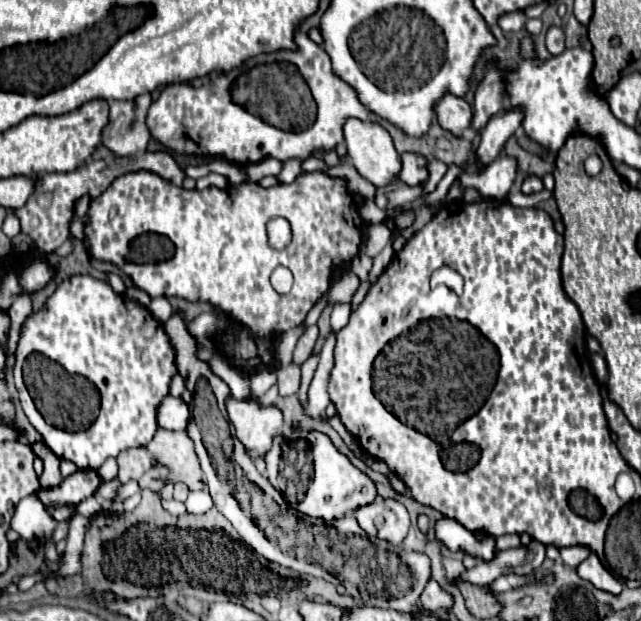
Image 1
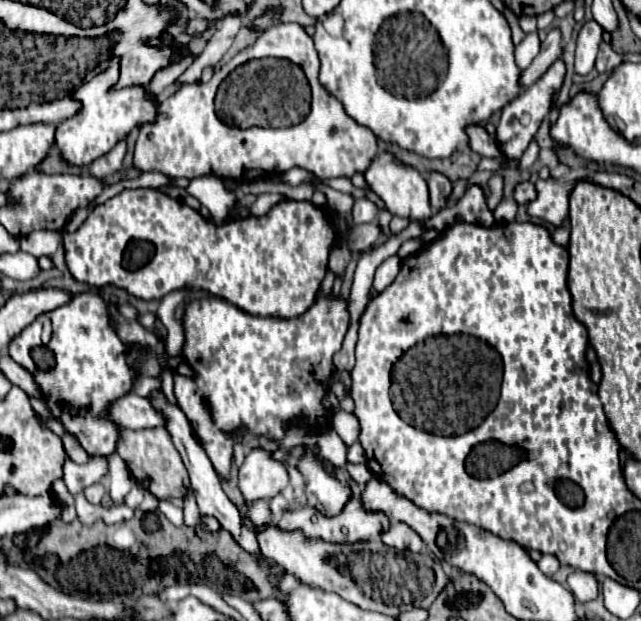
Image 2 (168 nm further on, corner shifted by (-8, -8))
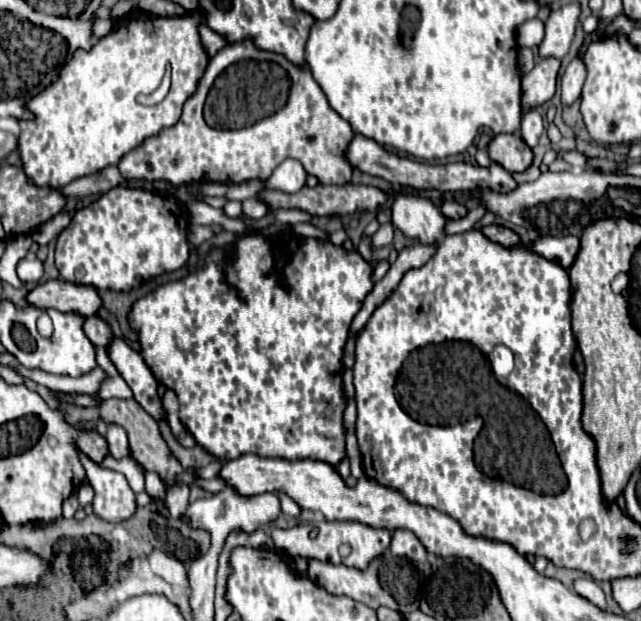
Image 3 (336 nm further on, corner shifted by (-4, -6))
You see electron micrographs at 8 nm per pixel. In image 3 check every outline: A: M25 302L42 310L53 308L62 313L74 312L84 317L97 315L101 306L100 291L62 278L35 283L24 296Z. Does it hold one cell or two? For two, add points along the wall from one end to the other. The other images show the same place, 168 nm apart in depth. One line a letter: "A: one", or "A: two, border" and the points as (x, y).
A: one

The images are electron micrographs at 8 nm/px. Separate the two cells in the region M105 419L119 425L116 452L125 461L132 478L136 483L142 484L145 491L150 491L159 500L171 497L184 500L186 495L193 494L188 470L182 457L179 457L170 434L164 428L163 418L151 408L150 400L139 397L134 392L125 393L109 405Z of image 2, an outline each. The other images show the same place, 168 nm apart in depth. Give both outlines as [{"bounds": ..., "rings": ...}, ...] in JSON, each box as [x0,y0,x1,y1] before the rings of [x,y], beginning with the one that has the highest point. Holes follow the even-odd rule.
[{"bounds":[105,392,164,429],"rings":[[[134,392],[125,393],[109,405],[105,419],[127,429],[151,429],[164,426],[163,418],[151,408],[150,400]]]},{"bounds":[116,426,193,500],"rings":[[[164,426],[138,430],[119,427],[116,452],[120,453],[135,482],[142,484],[145,491],[150,491],[159,500],[171,497],[184,500],[186,495],[193,494],[188,470]]]}]

